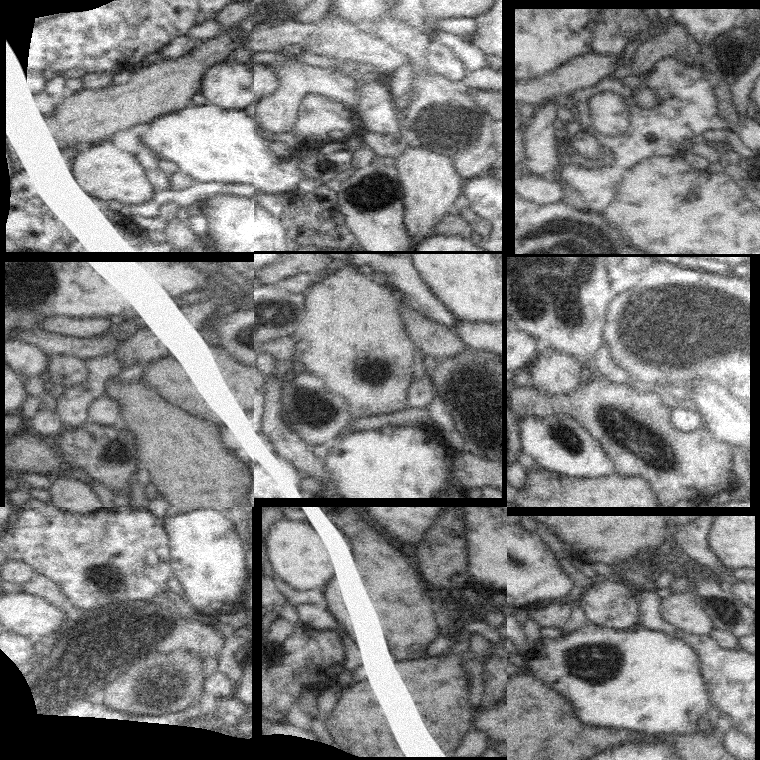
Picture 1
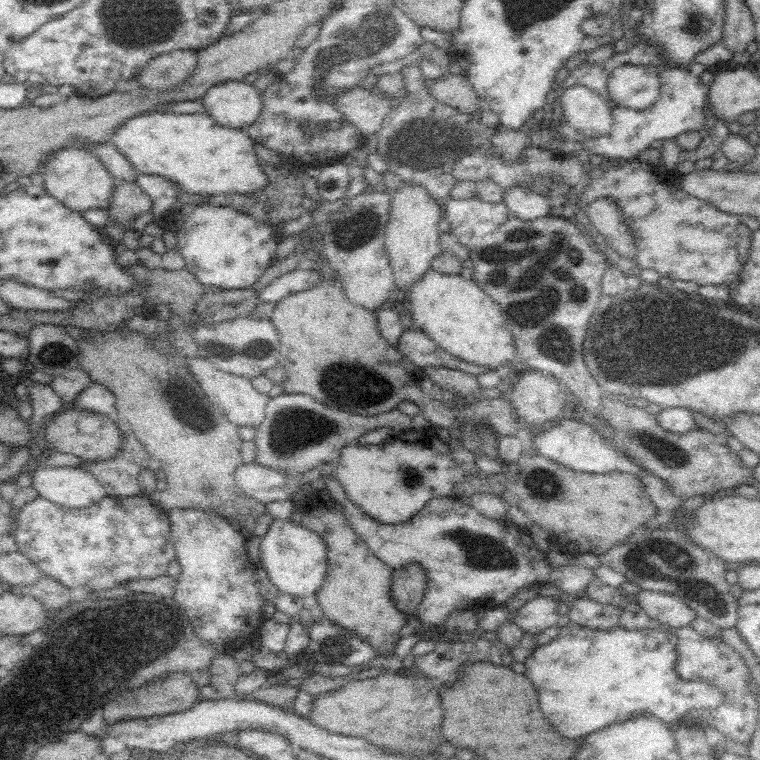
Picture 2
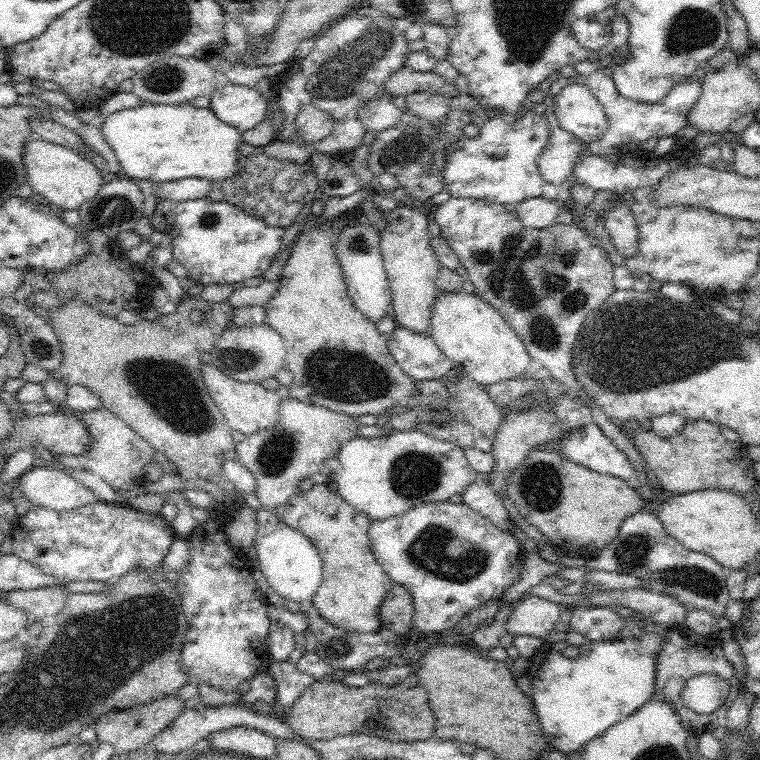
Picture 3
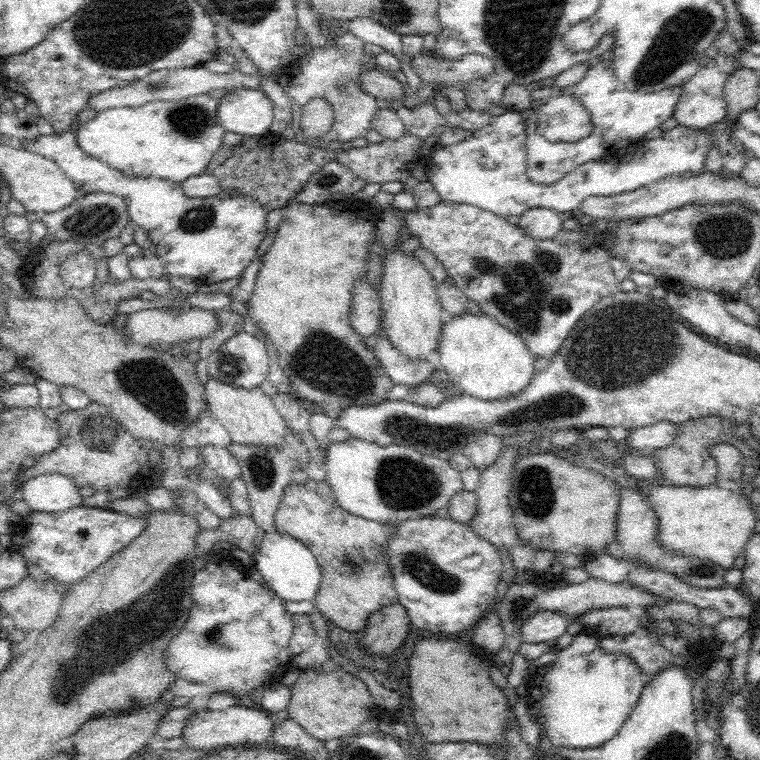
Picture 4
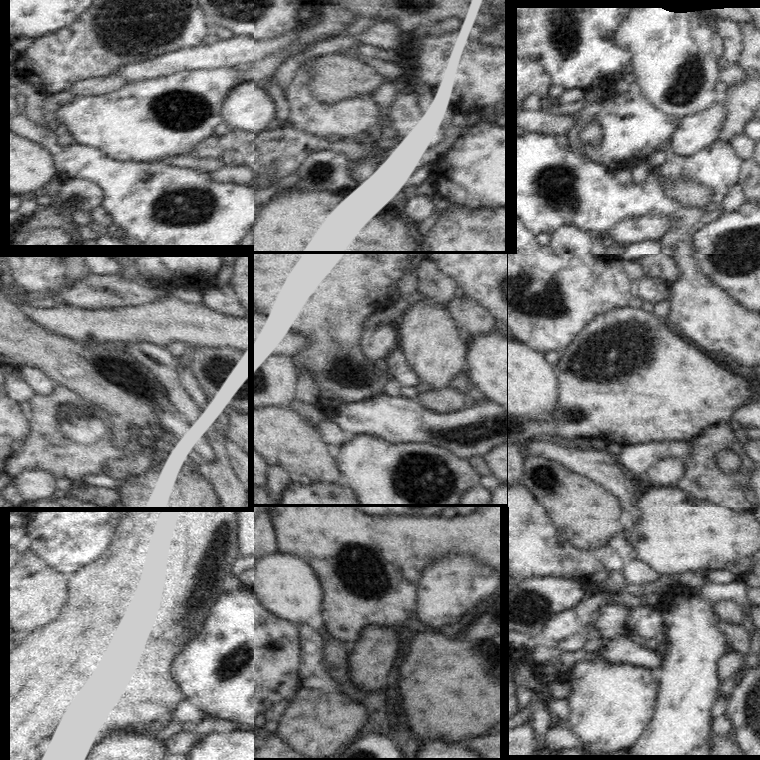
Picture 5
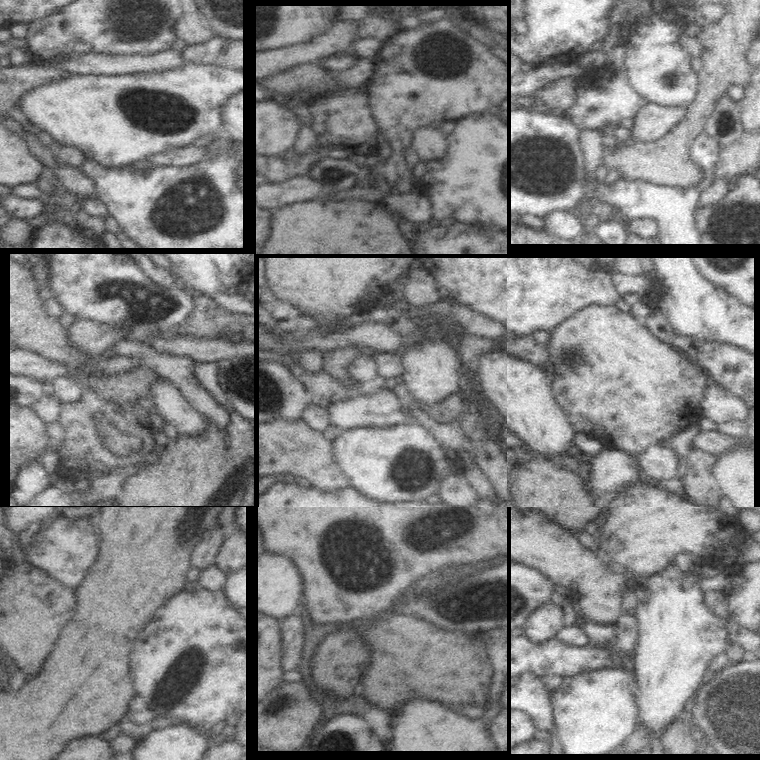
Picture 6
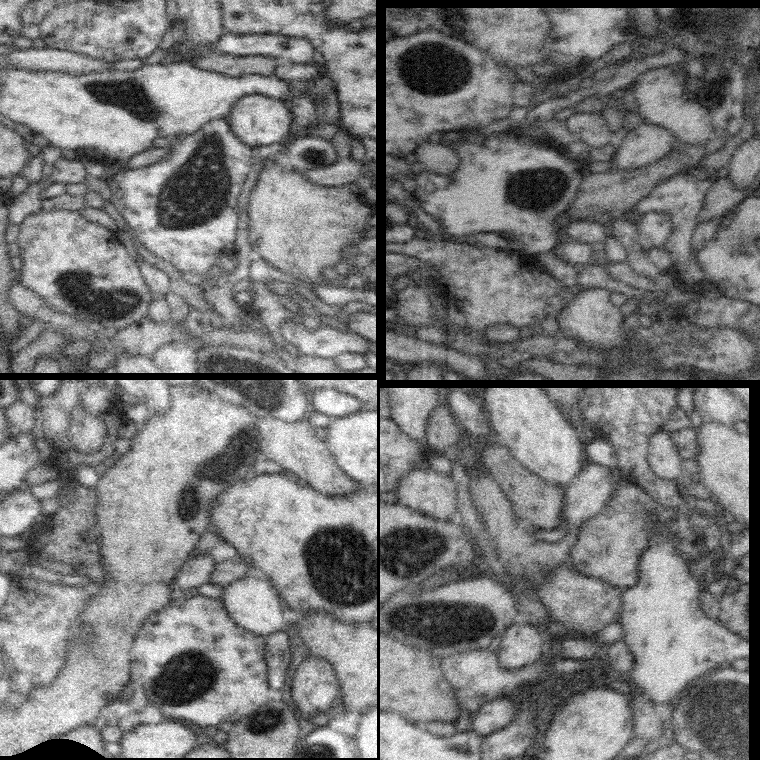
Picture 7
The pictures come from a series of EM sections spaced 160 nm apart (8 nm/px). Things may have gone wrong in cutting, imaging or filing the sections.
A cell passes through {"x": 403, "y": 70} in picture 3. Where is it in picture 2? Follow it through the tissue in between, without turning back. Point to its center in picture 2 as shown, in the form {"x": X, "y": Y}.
{"x": 453, "y": 90}

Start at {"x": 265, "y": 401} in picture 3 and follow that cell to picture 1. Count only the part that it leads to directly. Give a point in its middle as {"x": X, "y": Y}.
{"x": 185, "y": 385}

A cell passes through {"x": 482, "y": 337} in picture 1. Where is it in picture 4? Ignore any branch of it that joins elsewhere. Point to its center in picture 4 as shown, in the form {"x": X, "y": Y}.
{"x": 400, "y": 368}

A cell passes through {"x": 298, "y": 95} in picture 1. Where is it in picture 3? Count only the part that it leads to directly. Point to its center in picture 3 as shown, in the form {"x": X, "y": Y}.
{"x": 378, "y": 115}

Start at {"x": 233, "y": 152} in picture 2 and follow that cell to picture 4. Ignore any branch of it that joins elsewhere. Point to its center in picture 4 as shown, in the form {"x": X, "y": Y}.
{"x": 175, "y": 138}

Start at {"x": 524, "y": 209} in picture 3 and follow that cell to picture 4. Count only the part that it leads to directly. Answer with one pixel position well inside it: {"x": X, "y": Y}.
{"x": 541, "y": 224}

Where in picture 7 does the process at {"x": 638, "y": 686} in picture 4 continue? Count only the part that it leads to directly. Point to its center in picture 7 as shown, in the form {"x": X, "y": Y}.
{"x": 593, "y": 727}

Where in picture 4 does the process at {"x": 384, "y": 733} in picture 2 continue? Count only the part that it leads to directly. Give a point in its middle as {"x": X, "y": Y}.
{"x": 326, "y": 706}

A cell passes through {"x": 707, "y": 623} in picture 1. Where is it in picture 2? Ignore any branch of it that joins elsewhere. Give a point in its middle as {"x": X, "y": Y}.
{"x": 665, "y": 608}

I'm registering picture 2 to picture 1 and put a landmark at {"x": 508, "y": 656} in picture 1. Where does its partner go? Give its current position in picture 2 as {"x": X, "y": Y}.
{"x": 497, "y": 653}

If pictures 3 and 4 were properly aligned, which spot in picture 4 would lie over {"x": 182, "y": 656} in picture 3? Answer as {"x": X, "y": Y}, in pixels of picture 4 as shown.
{"x": 187, "y": 647}

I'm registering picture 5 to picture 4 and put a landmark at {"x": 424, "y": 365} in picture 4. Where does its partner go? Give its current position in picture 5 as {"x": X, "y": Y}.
{"x": 441, "y": 369}

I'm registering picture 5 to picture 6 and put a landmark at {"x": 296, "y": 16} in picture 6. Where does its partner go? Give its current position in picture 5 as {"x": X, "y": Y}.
{"x": 284, "y": 2}

